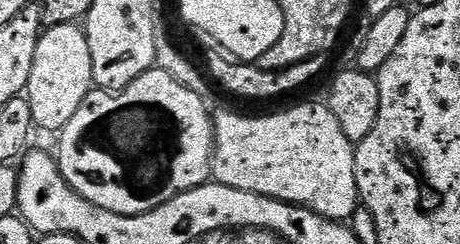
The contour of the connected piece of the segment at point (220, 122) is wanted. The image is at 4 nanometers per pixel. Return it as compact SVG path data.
M304 102L301 106L292 106L289 110L284 110L281 114L264 114L261 118L247 118L244 114L216 114L214 118L214 133L216 135L216 149L212 151L212 178L219 185L229 186L242 192L251 194L261 194L267 198L273 198L279 202L288 202L291 206L303 206L306 210L313 210L318 216L329 218L331 222L347 223L352 214L361 205L360 193L356 187L356 173L354 172L354 160L356 151L354 144L342 132L342 127L338 125L338 120L334 120L334 112L323 102Z

